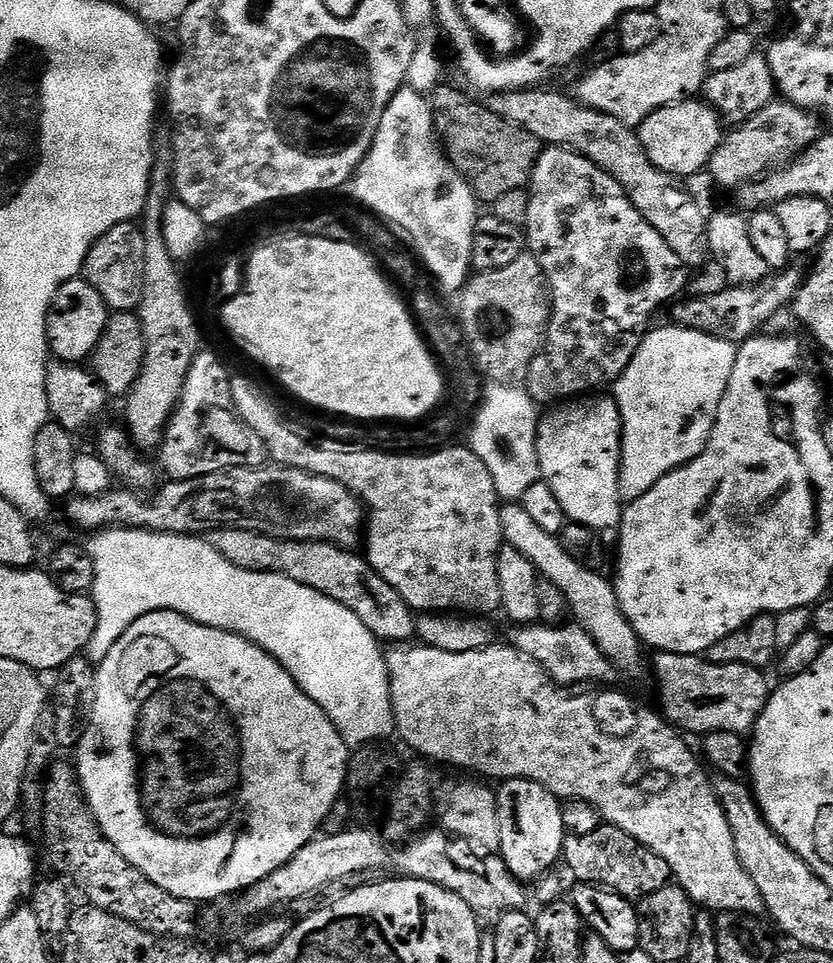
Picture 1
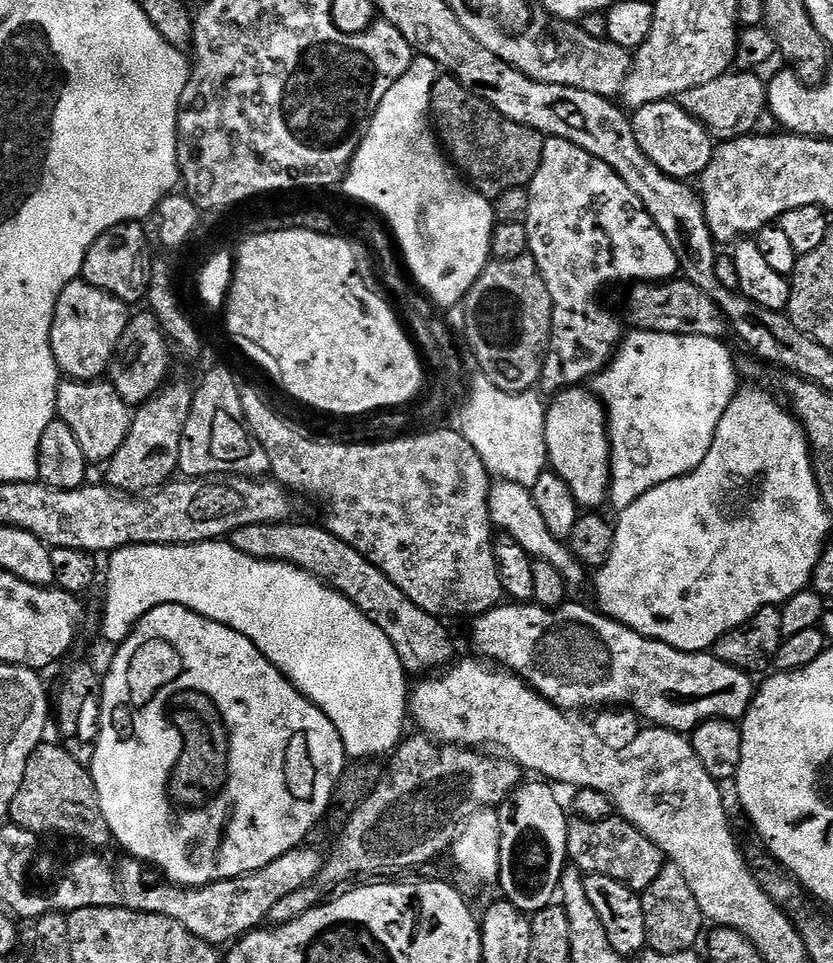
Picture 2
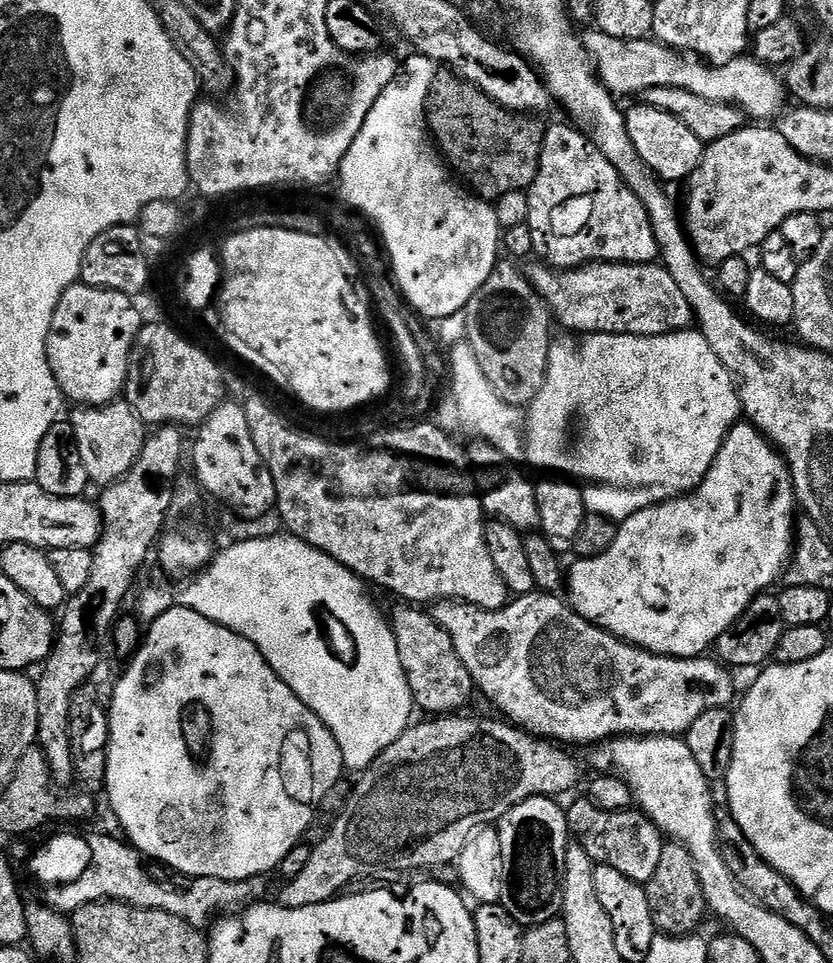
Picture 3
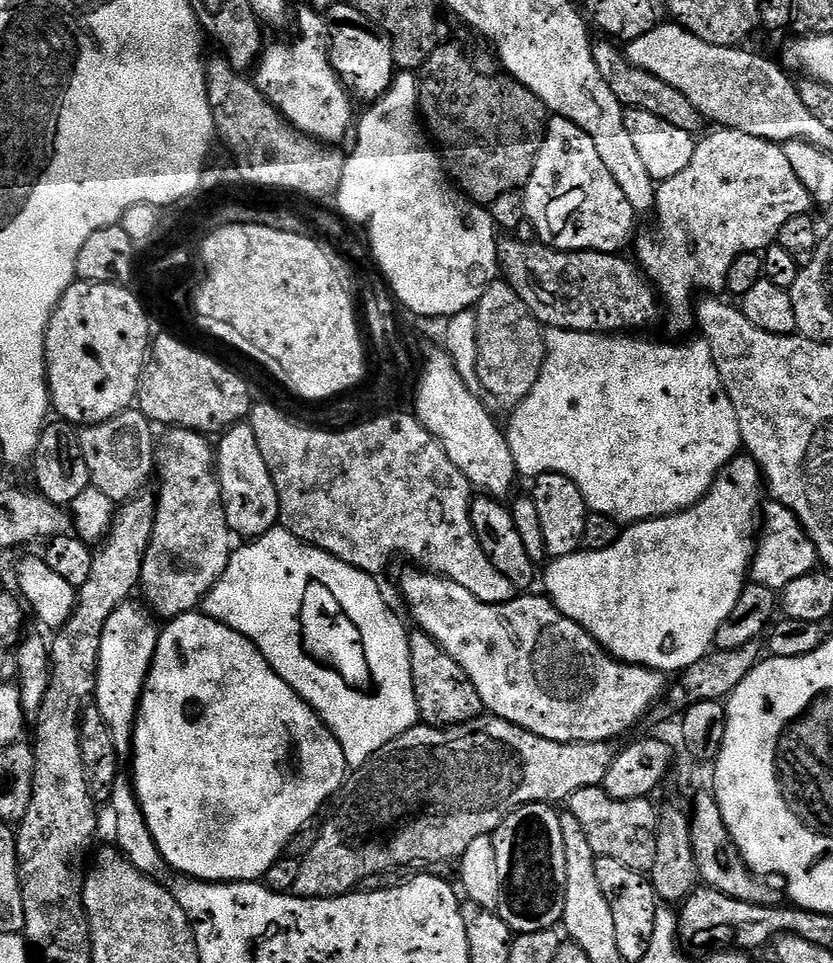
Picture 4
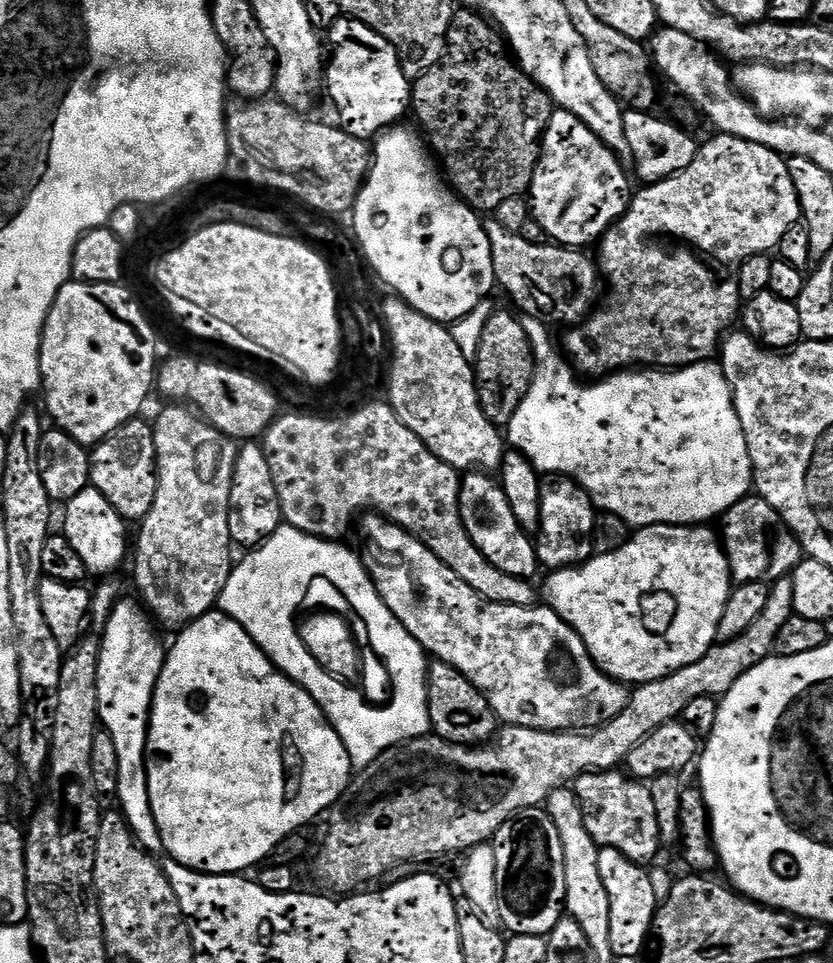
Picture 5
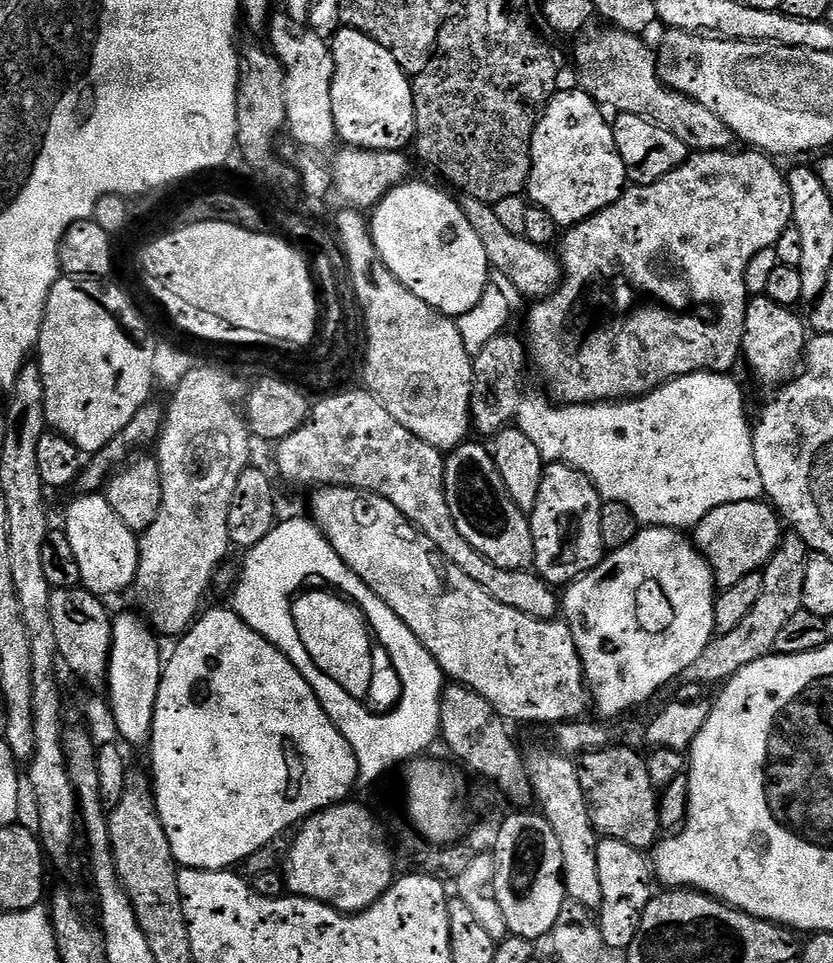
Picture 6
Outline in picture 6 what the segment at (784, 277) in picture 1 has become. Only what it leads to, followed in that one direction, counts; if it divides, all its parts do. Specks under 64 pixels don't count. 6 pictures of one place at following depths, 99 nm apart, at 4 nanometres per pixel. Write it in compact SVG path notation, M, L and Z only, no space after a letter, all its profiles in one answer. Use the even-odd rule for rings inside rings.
M461 195L459 201L460 208L466 214L466 222L474 226L474 234L478 234L482 250L486 250L489 265L499 275L510 278L510 282L514 282L521 296L529 301L539 302L556 292L562 283L562 269L559 259L553 253L551 256L547 247L530 242L524 235L510 234L510 230L502 226L498 214L494 214L492 205L465 195Z

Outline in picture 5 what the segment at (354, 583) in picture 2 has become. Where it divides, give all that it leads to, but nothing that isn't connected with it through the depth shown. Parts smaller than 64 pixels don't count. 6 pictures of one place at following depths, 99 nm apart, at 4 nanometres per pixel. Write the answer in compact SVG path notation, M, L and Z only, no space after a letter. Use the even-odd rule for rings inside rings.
M432 662L428 665L428 709L432 732L455 744L487 744L498 731L498 721L490 702L454 666Z

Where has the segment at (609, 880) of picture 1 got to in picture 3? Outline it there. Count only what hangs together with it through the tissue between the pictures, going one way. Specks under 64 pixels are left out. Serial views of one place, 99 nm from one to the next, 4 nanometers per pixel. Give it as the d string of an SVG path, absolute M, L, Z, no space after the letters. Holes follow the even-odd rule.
M583 798L567 805L566 815L571 839L580 844L586 854L590 854L593 864L614 866L614 870L642 885L647 885L648 880L654 878L654 870L662 858L666 837L645 812L611 812L600 808L592 799Z

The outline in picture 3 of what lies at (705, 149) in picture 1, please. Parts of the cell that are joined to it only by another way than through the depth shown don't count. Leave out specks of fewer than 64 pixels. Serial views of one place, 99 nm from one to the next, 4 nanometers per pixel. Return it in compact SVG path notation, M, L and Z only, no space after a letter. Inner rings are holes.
M637 102L632 109L624 112L624 121L634 150L642 154L642 162L646 162L646 166L650 166L650 170L661 181L687 181L692 171L700 165L706 145L683 122L678 122L674 114L666 114L666 110L658 110L649 104Z

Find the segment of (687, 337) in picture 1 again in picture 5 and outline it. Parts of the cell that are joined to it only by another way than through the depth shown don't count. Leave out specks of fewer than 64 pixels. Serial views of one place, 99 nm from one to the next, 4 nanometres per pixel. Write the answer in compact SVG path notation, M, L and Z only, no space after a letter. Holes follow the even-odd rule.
M520 316L522 330L526 330L526 338L530 342L530 350L534 354L534 378L530 382L530 390L526 390L526 398L514 410L514 418L506 426L506 440L515 451L522 453L532 463L536 471L541 474L555 474L568 476L576 481L580 487L586 489L593 505L600 512L618 514L622 522L628 524L629 529L639 530L658 526L659 524L686 524L689 526L704 526L717 518L723 517L730 506L737 504L743 496L753 491L752 463L750 450L746 446L746 434L742 434L742 422L738 422L738 410L732 400L732 391L728 385L726 374L719 363L705 362L691 364L688 368L675 370L625 370L614 372L611 376L597 379L595 382L585 382L572 367L567 355L562 351L561 345L551 336L549 325L543 320L533 316Z

